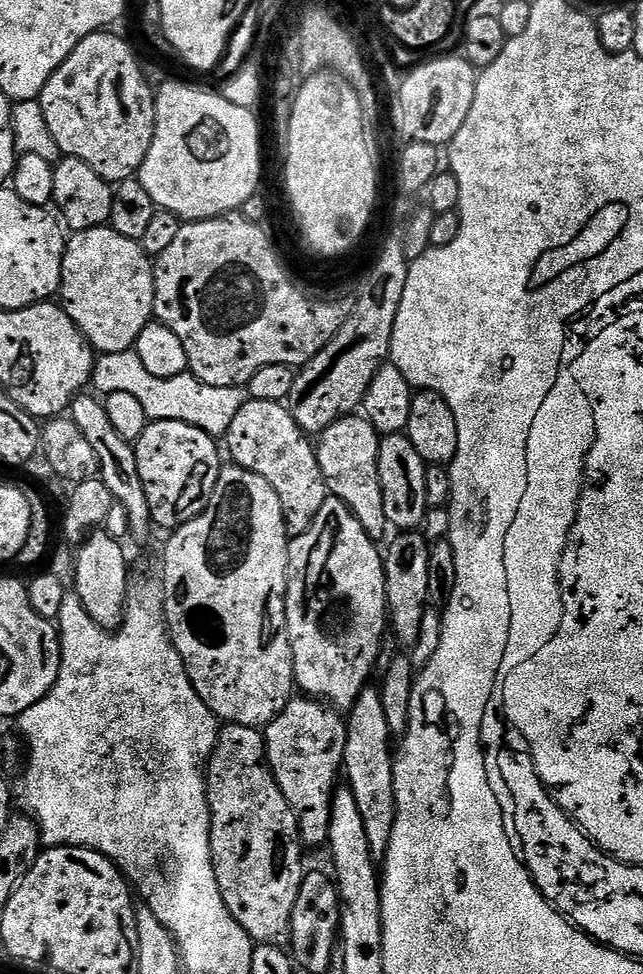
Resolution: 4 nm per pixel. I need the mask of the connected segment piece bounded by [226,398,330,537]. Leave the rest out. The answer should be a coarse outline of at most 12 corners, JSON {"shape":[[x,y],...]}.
{"shape":[[248,399],[231,463],[274,488],[293,537],[330,498],[284,404]]}

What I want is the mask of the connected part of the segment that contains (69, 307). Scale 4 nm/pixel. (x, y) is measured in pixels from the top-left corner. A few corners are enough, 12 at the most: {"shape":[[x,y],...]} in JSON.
{"shape":[[111,226],[67,241],[62,307],[97,353],[153,319],[153,261]]}

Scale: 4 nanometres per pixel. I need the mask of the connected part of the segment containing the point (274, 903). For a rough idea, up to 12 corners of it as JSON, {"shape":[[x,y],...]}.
{"shape":[[224,724],[206,769],[212,861],[256,942],[290,932],[300,827],[261,729]]}

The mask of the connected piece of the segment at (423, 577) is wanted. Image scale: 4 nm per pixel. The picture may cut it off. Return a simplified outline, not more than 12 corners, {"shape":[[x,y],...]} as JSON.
{"shape":[[401,533],[384,557],[391,631],[412,646],[430,607],[430,544]]}

